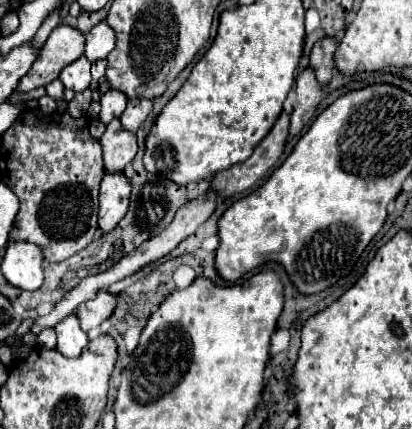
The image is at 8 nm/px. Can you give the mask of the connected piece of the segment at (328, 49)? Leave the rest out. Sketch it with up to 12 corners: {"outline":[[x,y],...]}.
{"outline":[[322,38],[310,52],[310,68],[326,86],[334,68],[338,42]]}

